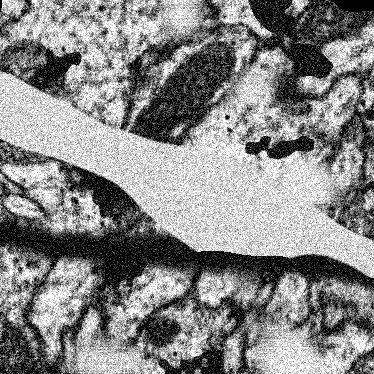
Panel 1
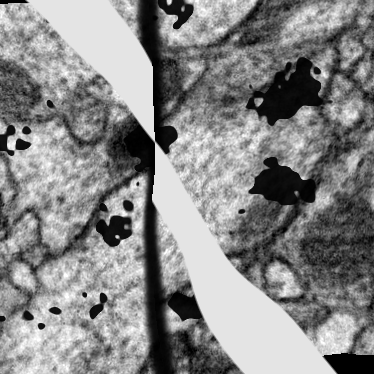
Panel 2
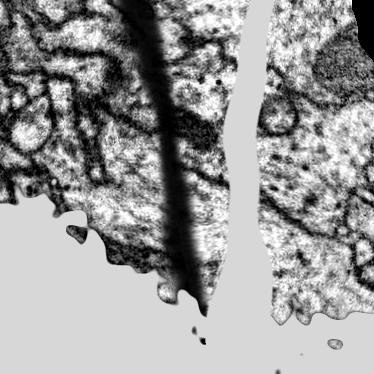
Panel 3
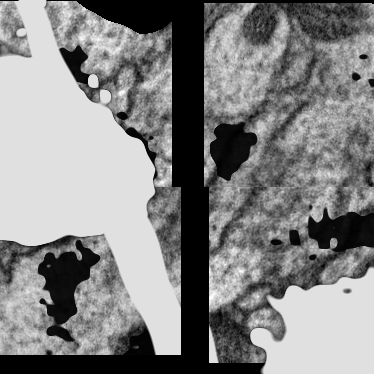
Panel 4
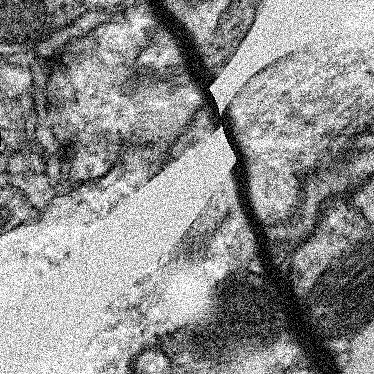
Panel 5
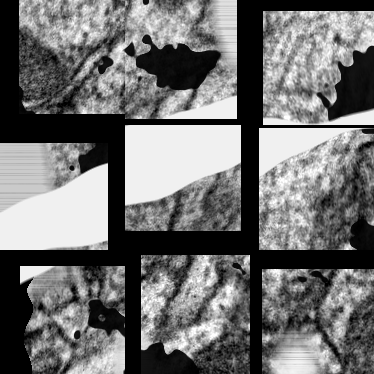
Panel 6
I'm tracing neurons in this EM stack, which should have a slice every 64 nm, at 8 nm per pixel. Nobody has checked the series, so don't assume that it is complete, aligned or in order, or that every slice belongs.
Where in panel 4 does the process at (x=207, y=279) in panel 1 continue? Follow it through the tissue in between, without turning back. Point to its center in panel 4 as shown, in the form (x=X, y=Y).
(x=271, y=324)

